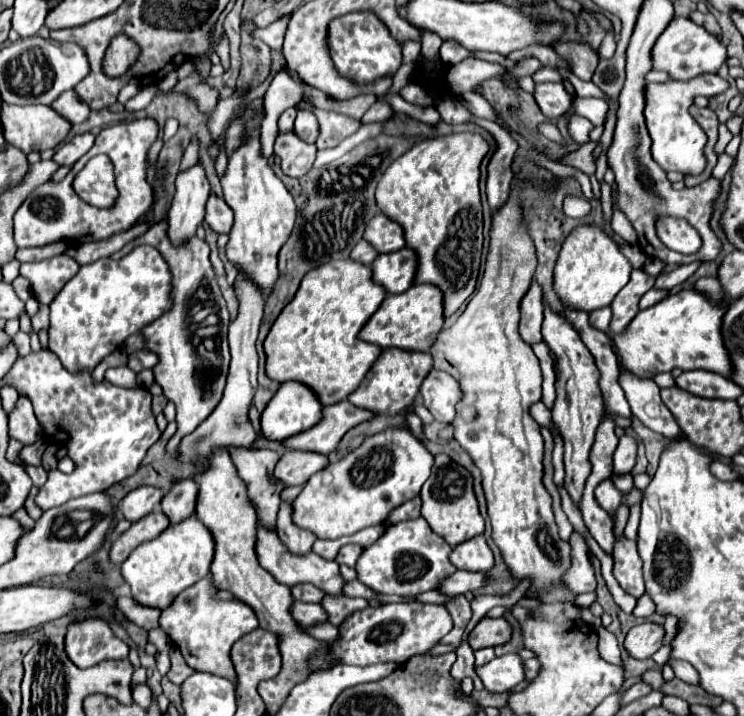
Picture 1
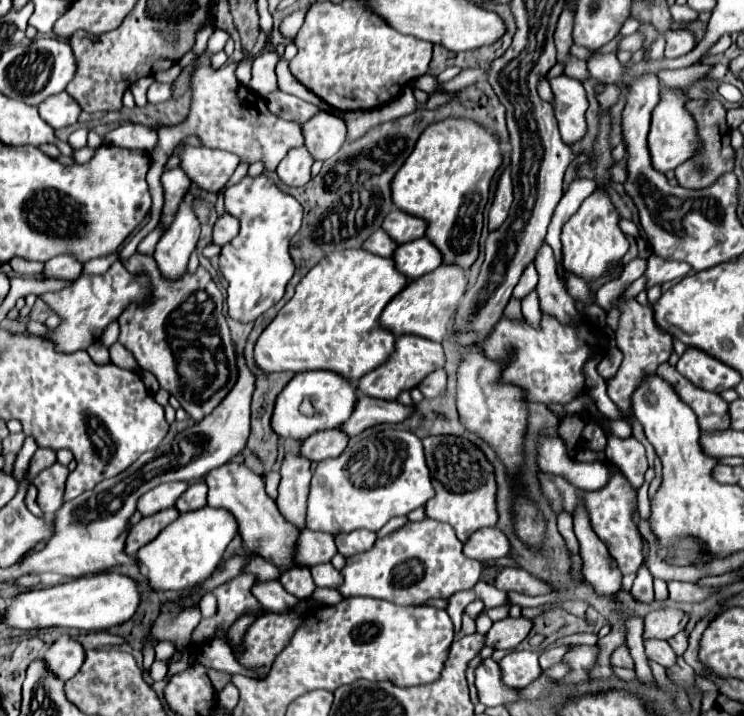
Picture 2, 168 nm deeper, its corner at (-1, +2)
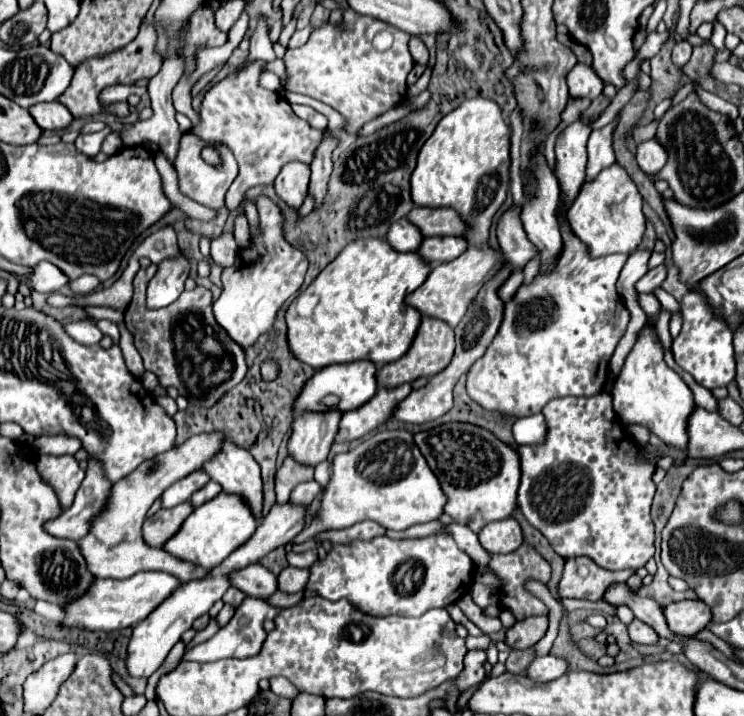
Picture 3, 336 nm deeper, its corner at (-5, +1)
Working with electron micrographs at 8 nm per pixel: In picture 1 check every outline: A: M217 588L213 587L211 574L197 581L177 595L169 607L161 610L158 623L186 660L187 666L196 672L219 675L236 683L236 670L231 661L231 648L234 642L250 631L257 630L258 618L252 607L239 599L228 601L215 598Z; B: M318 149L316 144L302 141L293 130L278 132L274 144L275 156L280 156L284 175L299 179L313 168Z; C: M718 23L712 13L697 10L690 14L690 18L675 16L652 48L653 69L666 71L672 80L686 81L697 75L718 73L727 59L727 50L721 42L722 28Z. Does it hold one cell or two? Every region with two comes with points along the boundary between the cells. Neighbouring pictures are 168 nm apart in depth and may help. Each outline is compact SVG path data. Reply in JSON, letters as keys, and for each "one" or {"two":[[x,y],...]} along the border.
{"A":"one","B":"one","C":{"two":[[690,17],[705,28],[720,39]]}}

